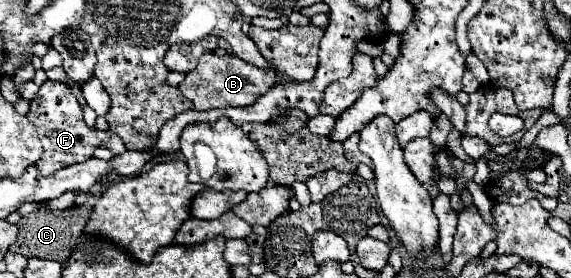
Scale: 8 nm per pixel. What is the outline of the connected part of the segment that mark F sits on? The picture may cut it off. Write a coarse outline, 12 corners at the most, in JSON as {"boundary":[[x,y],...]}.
{"boundary":[[47,80],[27,118],[43,142],[43,176],[85,162],[97,146],[127,148],[91,130],[71,88]]}

